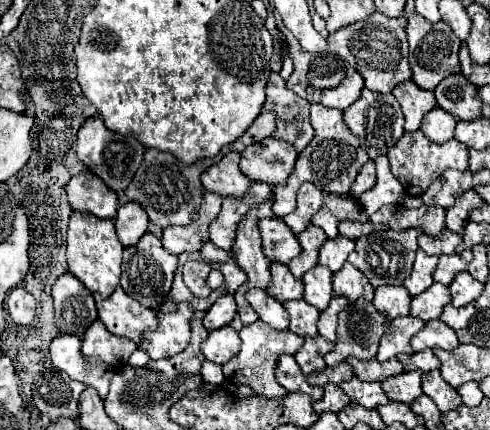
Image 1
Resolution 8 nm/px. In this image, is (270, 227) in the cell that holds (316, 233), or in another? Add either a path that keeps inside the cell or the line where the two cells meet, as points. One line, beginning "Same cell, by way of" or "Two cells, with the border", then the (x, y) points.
Two cells, with the border (287, 265), (294, 258), (297, 258), (298, 256), (300, 256), (300, 254), (302, 254), (302, 246), (300, 246), (300, 243), (298, 242), (296, 235)

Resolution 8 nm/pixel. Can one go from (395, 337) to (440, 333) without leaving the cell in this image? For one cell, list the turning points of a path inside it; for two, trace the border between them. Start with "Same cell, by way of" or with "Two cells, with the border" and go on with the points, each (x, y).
Two cells, with the border (415, 353), (411, 345), (411, 339), (418, 332), (420, 332), (422, 328), (424, 328), (425, 323)

